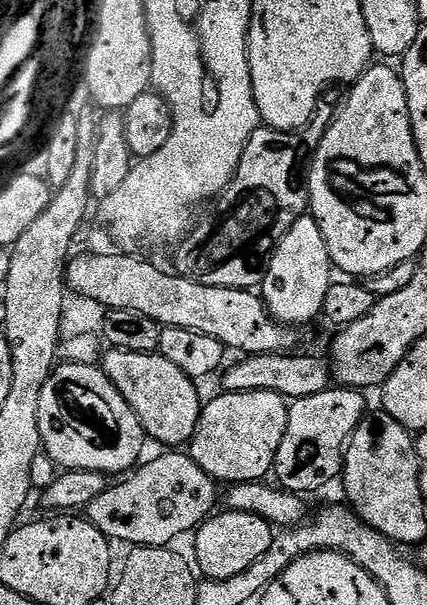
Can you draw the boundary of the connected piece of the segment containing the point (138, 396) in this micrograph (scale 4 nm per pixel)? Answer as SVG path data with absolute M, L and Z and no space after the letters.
M108 349L102 355L102 370L106 377L122 393L122 397L134 409L138 421L144 426L149 440L165 443L165 448L180 449L191 444L198 429L202 410L202 398L197 384L178 365L166 361L158 353L134 353Z

